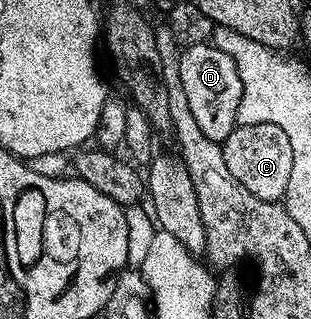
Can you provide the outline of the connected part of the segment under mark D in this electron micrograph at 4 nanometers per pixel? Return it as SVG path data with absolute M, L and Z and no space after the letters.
M211 42L189 44L180 54L180 77L198 127L206 133L206 138L223 142L238 126L236 115L242 102L242 78L238 78L234 58L218 50Z

